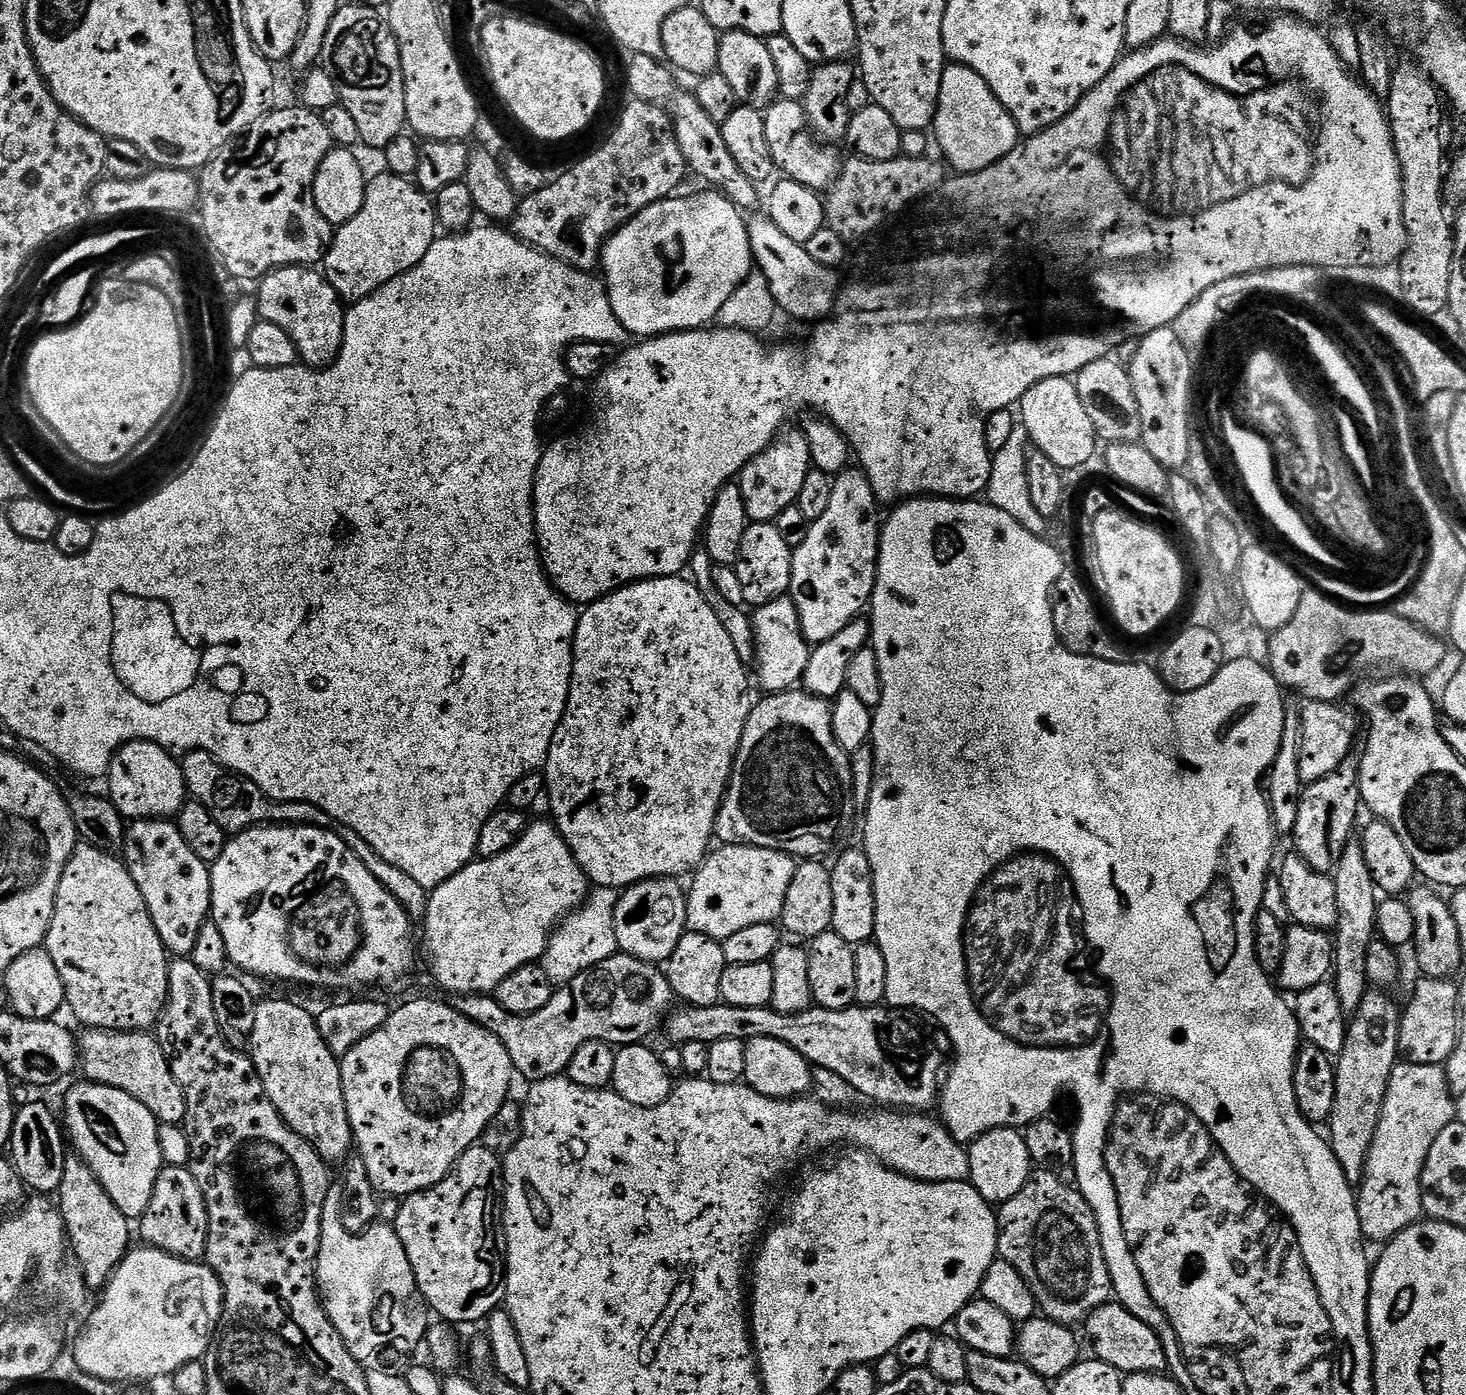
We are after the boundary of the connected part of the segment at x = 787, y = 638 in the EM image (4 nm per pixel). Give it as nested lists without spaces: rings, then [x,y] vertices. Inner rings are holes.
[[[785,594],[759,605],[750,617],[755,648],[755,683],[757,680],[768,694],[793,691],[804,679],[812,648],[802,634],[802,622],[798,618],[798,610],[791,595]]]

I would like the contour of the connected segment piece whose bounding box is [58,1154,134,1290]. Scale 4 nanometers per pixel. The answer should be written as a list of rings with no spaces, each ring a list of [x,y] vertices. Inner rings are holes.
[[[75,1154],[66,1158],[66,1170],[62,1174],[62,1186],[58,1193],[58,1207],[85,1285],[89,1289],[103,1289],[113,1270],[123,1262],[130,1251],[132,1236],[134,1240],[133,1229],[132,1232],[128,1229],[131,1228],[130,1222],[122,1214],[122,1210],[114,1206],[114,1198],[106,1194],[94,1170],[90,1170],[85,1160]]]

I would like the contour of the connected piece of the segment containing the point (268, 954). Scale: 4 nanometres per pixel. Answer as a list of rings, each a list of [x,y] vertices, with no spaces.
[[[287,822],[279,826],[248,828],[244,832],[235,833],[229,839],[226,850],[222,850],[222,858],[218,858],[218,862],[210,865],[210,871],[212,874],[210,918],[216,923],[218,930],[222,930],[229,961],[233,965],[237,964],[241,968],[239,969],[241,973],[249,972],[249,974],[244,973],[249,977],[261,976],[264,980],[285,980],[288,984],[309,984],[312,988],[341,988],[342,991],[348,992],[344,994],[364,994],[367,993],[364,992],[367,988],[392,988],[395,984],[402,983],[416,964],[418,940],[417,937],[416,940],[412,937],[413,920],[408,917],[398,898],[394,898],[394,894],[390,894],[390,890],[386,890],[386,886],[382,886],[378,878],[370,874],[370,870],[366,870],[358,854],[354,854],[354,850],[350,850],[346,842],[338,838],[338,834],[329,832],[326,828],[313,828],[306,824],[295,825]]]

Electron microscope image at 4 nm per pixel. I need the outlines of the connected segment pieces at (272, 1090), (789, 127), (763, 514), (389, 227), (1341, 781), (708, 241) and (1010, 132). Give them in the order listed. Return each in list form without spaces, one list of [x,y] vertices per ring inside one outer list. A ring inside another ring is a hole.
[[[263,1000],[256,1005],[258,1015],[254,1017],[254,1034],[250,1045],[250,1055],[262,1082],[266,1086],[266,1094],[270,1102],[282,1114],[282,1118],[291,1128],[316,1147],[316,1153],[323,1160],[341,1162],[349,1159],[353,1151],[354,1141],[350,1118],[346,1114],[346,1102],[340,1077],[340,1060],[330,1050],[330,1046],[322,1038],[320,1026],[315,1015],[312,1016],[300,1004],[292,1000]]]
[[[777,99],[764,112],[766,122],[766,142],[770,145],[770,154],[774,158],[777,169],[787,179],[802,182],[802,186],[810,186],[817,190],[826,190],[840,172],[842,156],[836,153],[835,147],[816,139],[809,131],[808,120],[804,117],[804,106],[798,100]]]
[[[796,426],[781,430],[772,445],[762,450],[762,454],[755,456],[738,477],[742,490],[742,502],[746,502],[749,521],[753,524],[775,522],[778,514],[782,514],[782,510],[786,510],[796,502],[802,485],[806,483],[806,474],[810,474],[812,469],[810,446],[806,442],[804,433]]]
[[[384,170],[381,171],[381,176],[376,176],[367,181],[364,190],[364,201],[362,202],[362,210],[358,210],[358,214],[354,214],[354,218],[350,218],[350,222],[339,225],[335,229],[332,237],[332,245],[328,248],[328,253],[324,255],[322,261],[322,271],[324,277],[330,282],[330,286],[334,286],[334,290],[340,296],[341,301],[355,302],[366,298],[372,292],[377,292],[382,286],[386,286],[386,282],[390,282],[394,278],[398,278],[403,272],[408,272],[411,268],[416,268],[418,262],[422,262],[422,258],[426,258],[426,250],[430,250],[430,246],[438,239],[438,221],[436,218],[436,205],[433,197],[422,191],[409,177],[406,176],[393,176],[391,172]]]
[[[1349,758],[1326,778],[1305,787],[1298,806],[1298,822],[1294,822],[1291,839],[1296,840],[1295,855],[1301,856],[1310,866],[1319,872],[1335,873],[1336,861],[1340,858],[1345,844],[1349,843],[1352,831],[1356,828],[1356,815],[1362,812],[1360,798],[1360,761]]]
[[[715,190],[696,192],[693,196],[673,194],[667,200],[659,200],[642,214],[626,222],[613,236],[608,237],[600,254],[599,267],[604,268],[602,284],[610,298],[618,322],[633,337],[651,338],[665,332],[691,332],[715,321],[718,310],[726,298],[746,282],[754,270],[748,225],[741,209]]]
[[[949,63],[942,74],[942,86],[938,94],[934,121],[934,144],[935,147],[936,144],[940,147],[939,155],[946,161],[947,167],[957,168],[955,171],[960,174],[986,170],[986,166],[994,166],[994,162],[1006,158],[1006,154],[1010,154],[1010,150],[1014,150],[1021,140],[1022,133],[1016,128],[1014,118],[1006,110],[1006,106],[1002,106],[1002,102],[994,98],[994,90],[986,86],[986,81],[966,66]]]

